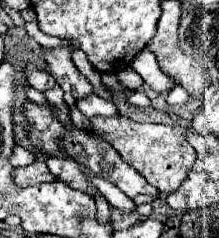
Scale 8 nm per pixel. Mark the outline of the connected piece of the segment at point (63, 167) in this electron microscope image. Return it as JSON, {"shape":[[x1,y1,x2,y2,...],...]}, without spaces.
{"shape":[[50,157,50,159,46,161,46,165,48,165,50,173,58,175,58,179,64,181,64,183,68,183,70,187,80,189,80,191,84,191,84,193,88,193,88,195,96,195,96,193,98,193,98,189,94,191,92,183,90,183,90,181,86,179,86,175,80,171,80,165,78,165,74,159]]}

